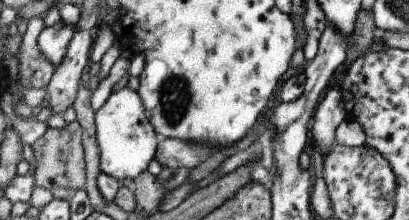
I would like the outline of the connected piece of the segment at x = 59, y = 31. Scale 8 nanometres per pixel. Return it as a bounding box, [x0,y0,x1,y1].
[39,20,76,66]

